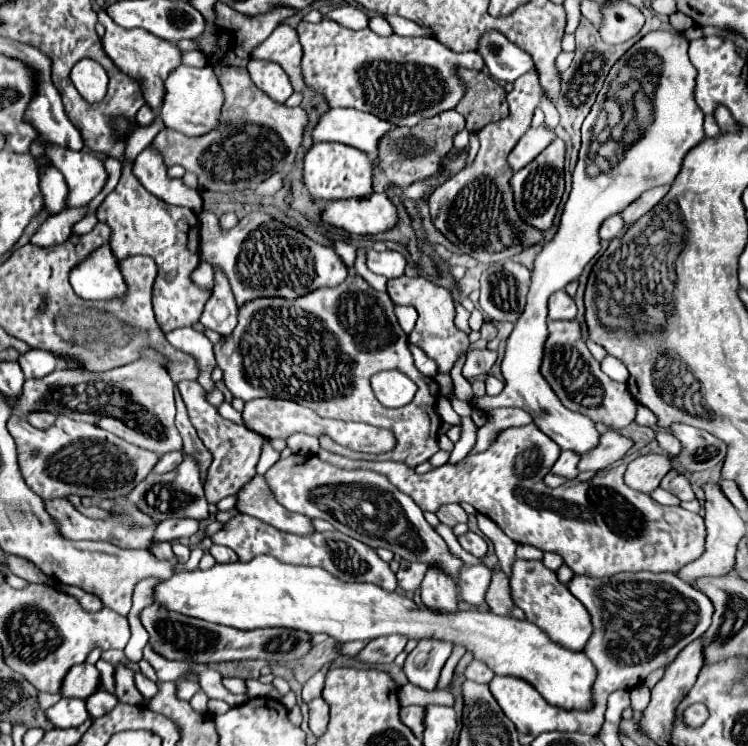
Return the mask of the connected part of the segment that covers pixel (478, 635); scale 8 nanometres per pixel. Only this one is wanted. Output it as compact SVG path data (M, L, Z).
M260 555L254 557L248 563L236 561L236 563L216 563L208 571L180 571L174 573L170 579L160 581L154 587L154 603L186 615L196 617L236 629L258 629L258 627L288 627L288 629L300 629L310 635L314 633L326 633L334 637L336 641L354 641L354 639L376 639L380 635L400 633L408 639L424 639L424 637L436 637L450 641L454 645L464 645L468 651L474 653L474 659L484 661L496 675L510 675L528 681L550 705L556 705L560 709L576 709L586 711L592 709L592 685L596 681L596 667L584 653L568 651L554 641L548 639L548 635L536 627L530 621L518 621L514 617L498 617L492 615L488 609L472 609L472 611L456 611L454 615L442 615L432 613L426 607L416 607L410 597L388 593L380 589L374 583L346 583L330 575L322 567L298 567L298 565L286 565L280 563L274 557Z

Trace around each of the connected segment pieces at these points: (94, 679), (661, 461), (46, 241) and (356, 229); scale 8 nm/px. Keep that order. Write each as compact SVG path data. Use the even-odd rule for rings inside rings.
M80 663L74 665L66 677L64 677L64 685L60 687L60 695L62 697L76 697L82 695L80 699L90 697L90 693L94 693L100 687L100 673L94 665L88 663Z
M648 453L640 455L634 461L628 463L624 481L630 489L640 491L640 493L652 493L660 479L672 469L670 459L662 453Z
M87 207L71 208L49 216L32 236L30 242L41 247L63 243L72 234L72 227L87 214Z
M374 191L372 197L340 199L322 209L324 223L356 235L376 235L396 223L396 207L386 193Z

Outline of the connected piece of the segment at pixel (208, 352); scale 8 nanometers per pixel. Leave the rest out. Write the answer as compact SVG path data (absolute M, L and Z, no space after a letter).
M184 327L184 329L170 331L166 337L168 337L168 341L174 347L178 347L180 351L186 351L186 353L190 353L190 355L194 355L198 359L198 365L200 365L198 383L204 389L210 389L214 385L214 381L210 379L210 373L216 367L216 363L214 363L212 343L208 341L208 337L204 333L192 329L192 327Z

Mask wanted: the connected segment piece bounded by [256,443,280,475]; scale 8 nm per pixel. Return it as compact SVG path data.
M268 443L262 447L262 457L260 457L260 461L258 461L258 467L256 467L256 471L258 471L258 475L264 475L276 461L280 459L280 453L278 451L274 451Z

